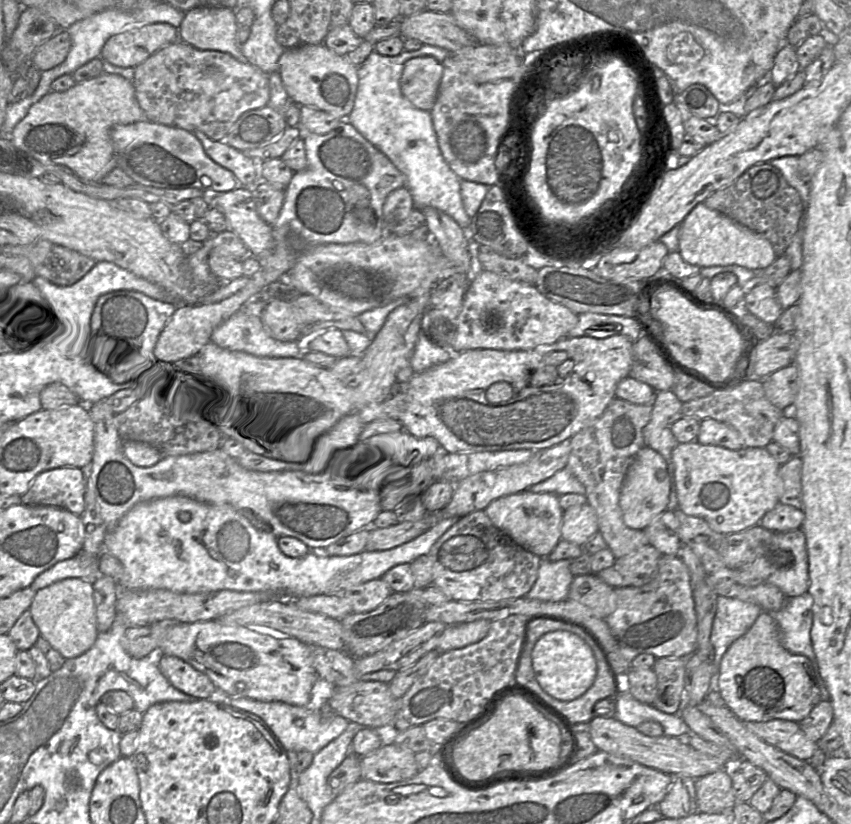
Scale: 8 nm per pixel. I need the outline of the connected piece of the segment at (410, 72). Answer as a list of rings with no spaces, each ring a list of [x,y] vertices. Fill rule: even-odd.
[[[432,56],[415,57],[404,65],[400,90],[402,95],[417,109],[430,112],[435,104],[442,64]]]

